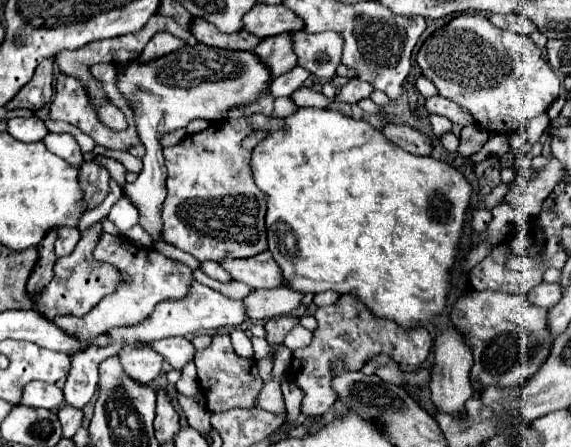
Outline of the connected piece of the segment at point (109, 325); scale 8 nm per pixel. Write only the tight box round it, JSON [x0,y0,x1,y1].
[53,233,195,341]

